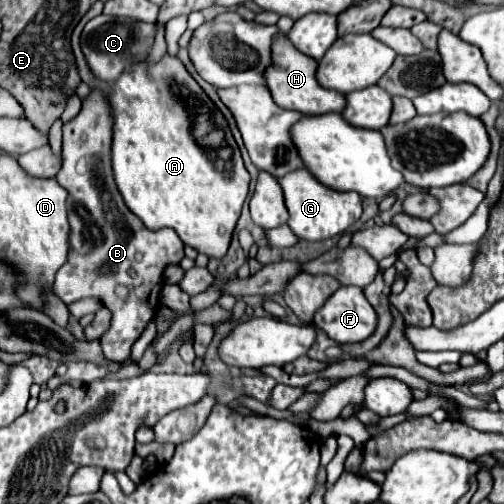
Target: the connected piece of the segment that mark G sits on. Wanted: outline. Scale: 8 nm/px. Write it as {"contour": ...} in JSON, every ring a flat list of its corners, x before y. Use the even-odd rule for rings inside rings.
{"contour":[[293,171,279,179,285,195,285,205,289,211,287,225,291,231,305,241,323,241,345,233,361,217,361,197,355,191,335,191,319,183,309,171]]}

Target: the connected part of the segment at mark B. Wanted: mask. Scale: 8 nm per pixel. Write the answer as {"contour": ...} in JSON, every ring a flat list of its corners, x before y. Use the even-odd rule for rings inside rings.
{"contour":[[91,91,91,95,83,101,79,115,71,123,63,125,63,167,57,173,57,181,69,191,67,213,71,225,71,251,67,263,55,275,55,295,67,305,83,297,97,297,105,307,109,307,113,313,111,327,99,343,109,361,123,363,129,359,131,345,139,339,147,321,155,315,163,287,163,269,183,259,183,241,173,229,147,229,143,221,137,219,123,203,111,173,111,115,107,115,107,101,99,91],[119,289,125,289,125,295,121,295]]}

